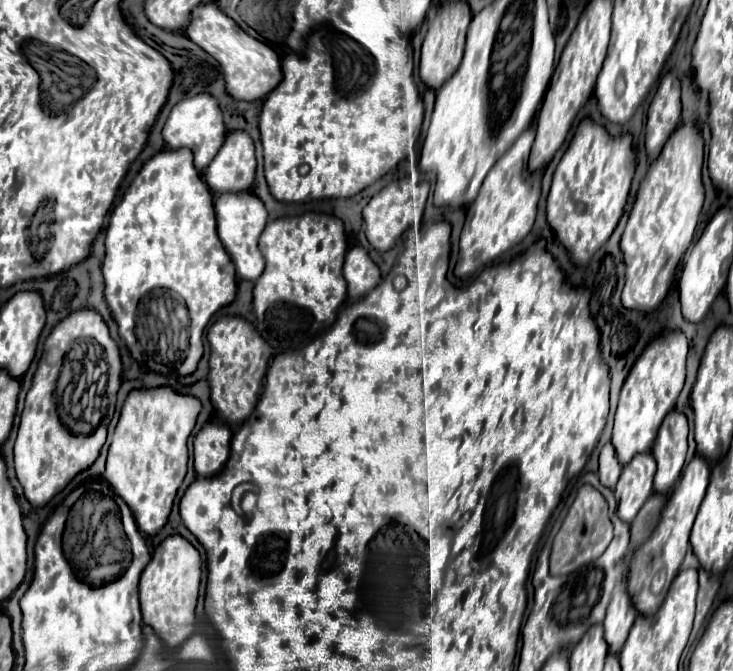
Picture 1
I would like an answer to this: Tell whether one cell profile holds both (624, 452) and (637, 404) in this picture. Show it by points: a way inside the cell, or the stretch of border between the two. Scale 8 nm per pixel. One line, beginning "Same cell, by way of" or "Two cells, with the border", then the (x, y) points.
Same cell, by way of (630, 429), (632, 416)

